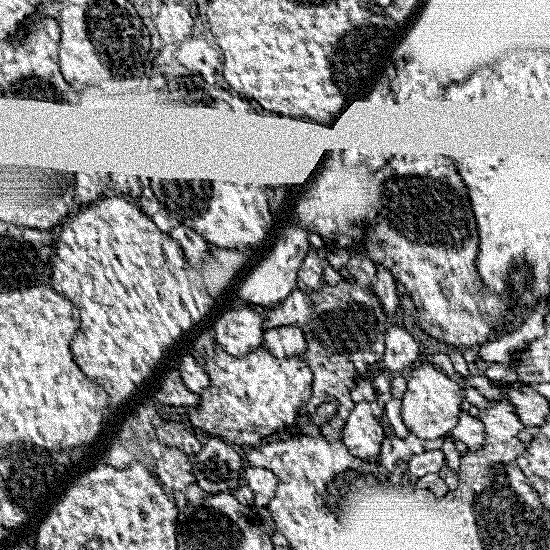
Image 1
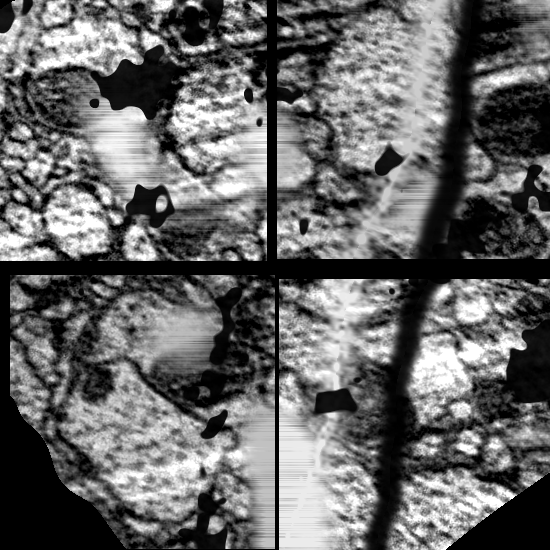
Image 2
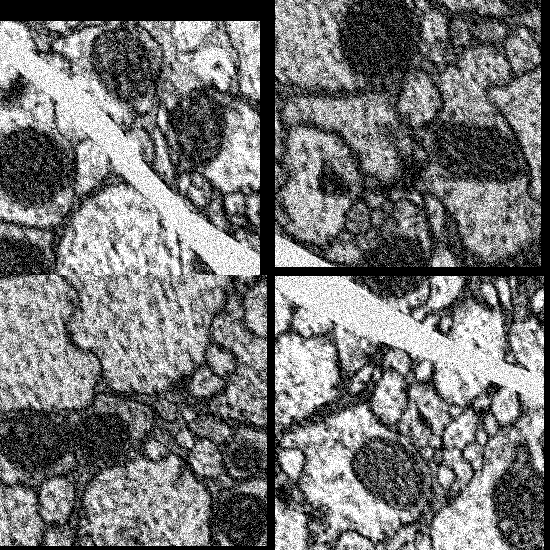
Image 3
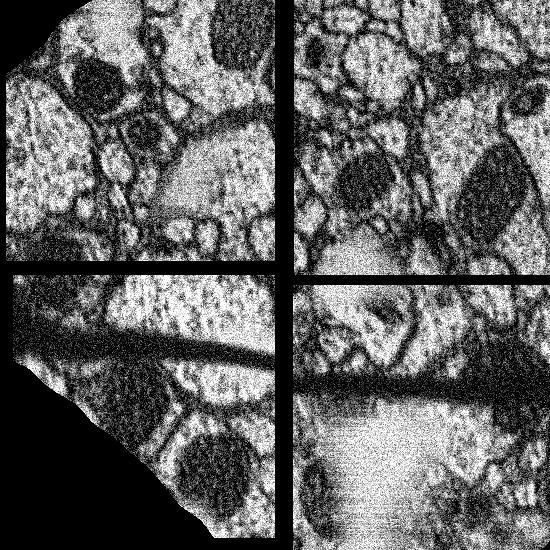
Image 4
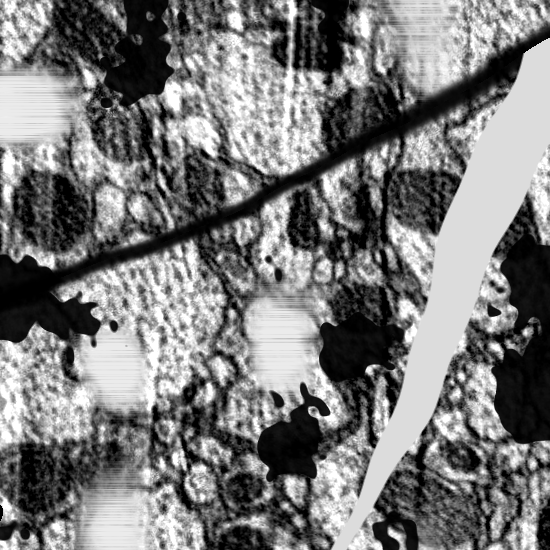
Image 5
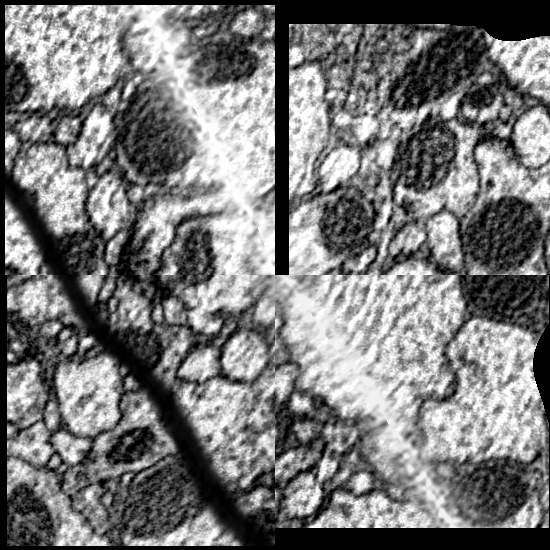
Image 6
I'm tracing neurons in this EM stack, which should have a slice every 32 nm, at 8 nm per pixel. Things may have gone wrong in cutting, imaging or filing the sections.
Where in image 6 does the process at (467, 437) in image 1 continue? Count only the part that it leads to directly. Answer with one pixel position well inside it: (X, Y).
(32, 445)

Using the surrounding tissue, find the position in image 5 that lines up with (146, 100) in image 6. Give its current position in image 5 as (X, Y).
(379, 103)

